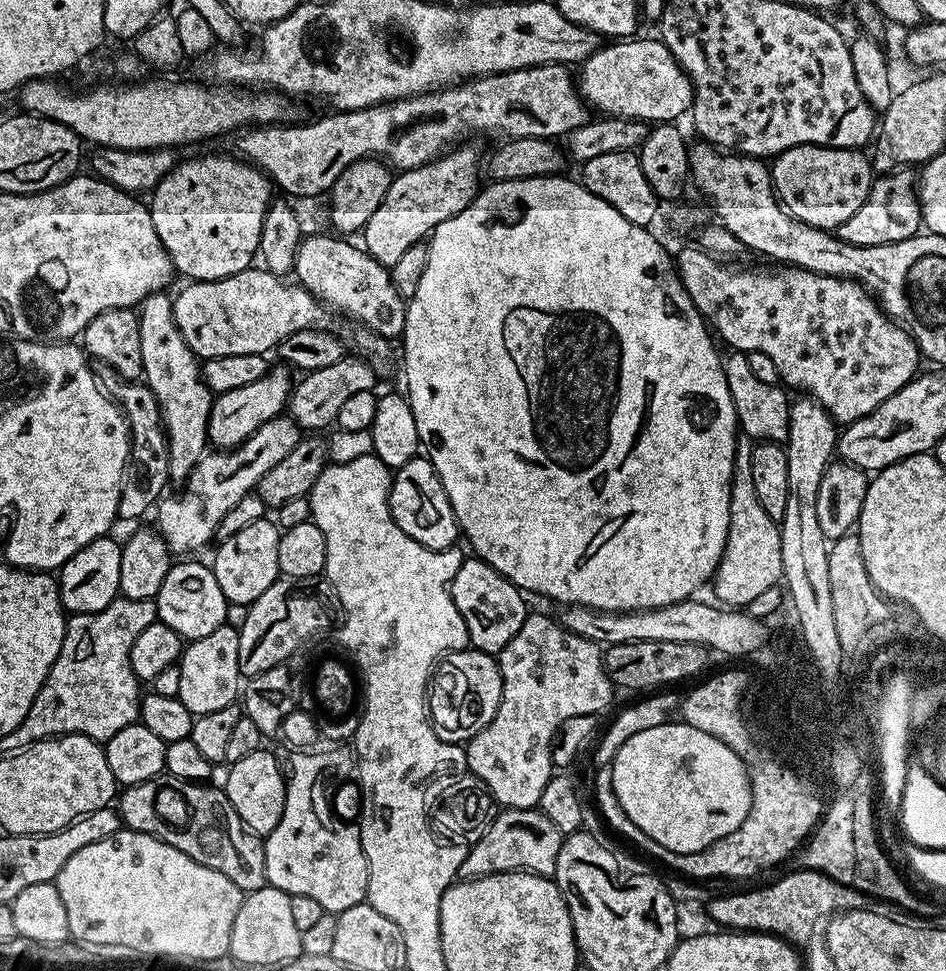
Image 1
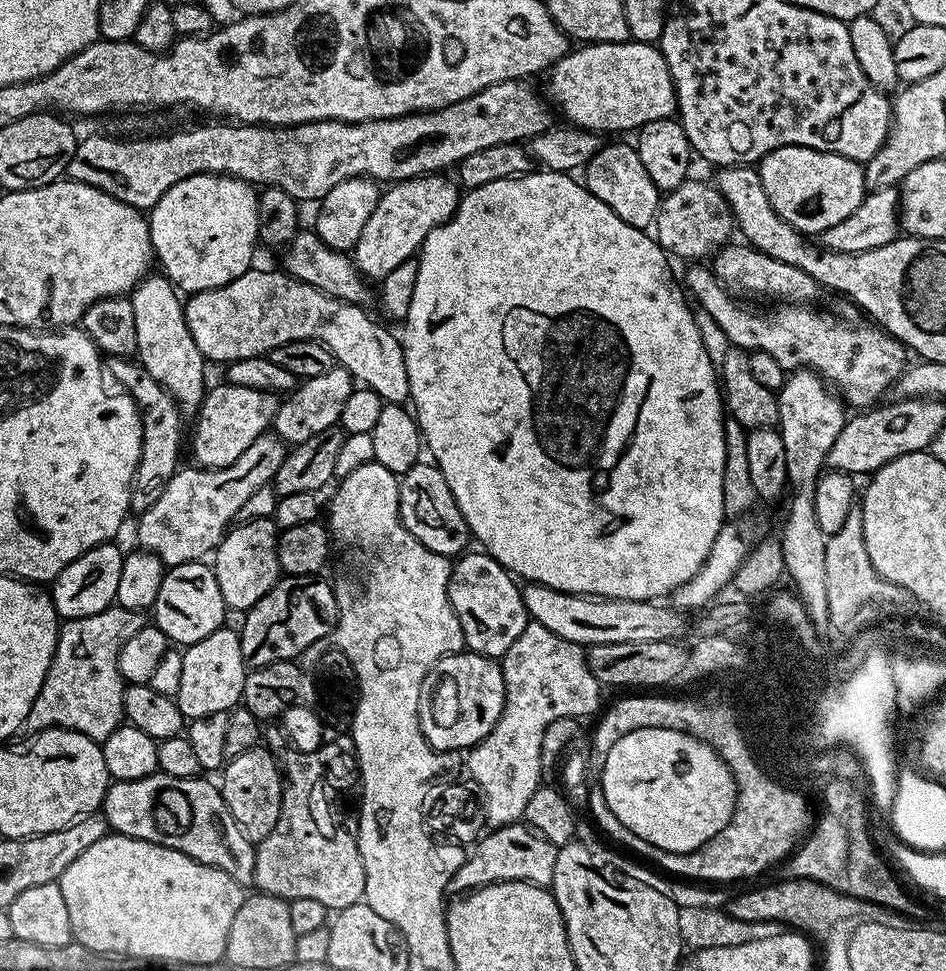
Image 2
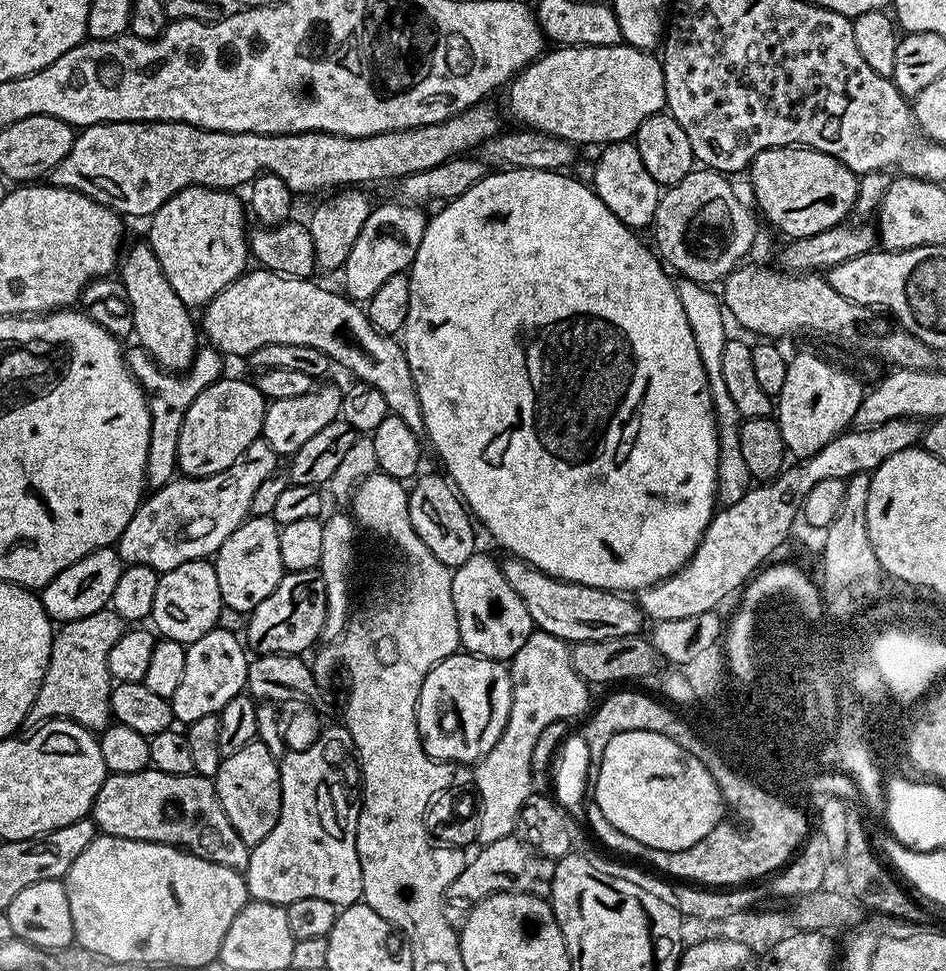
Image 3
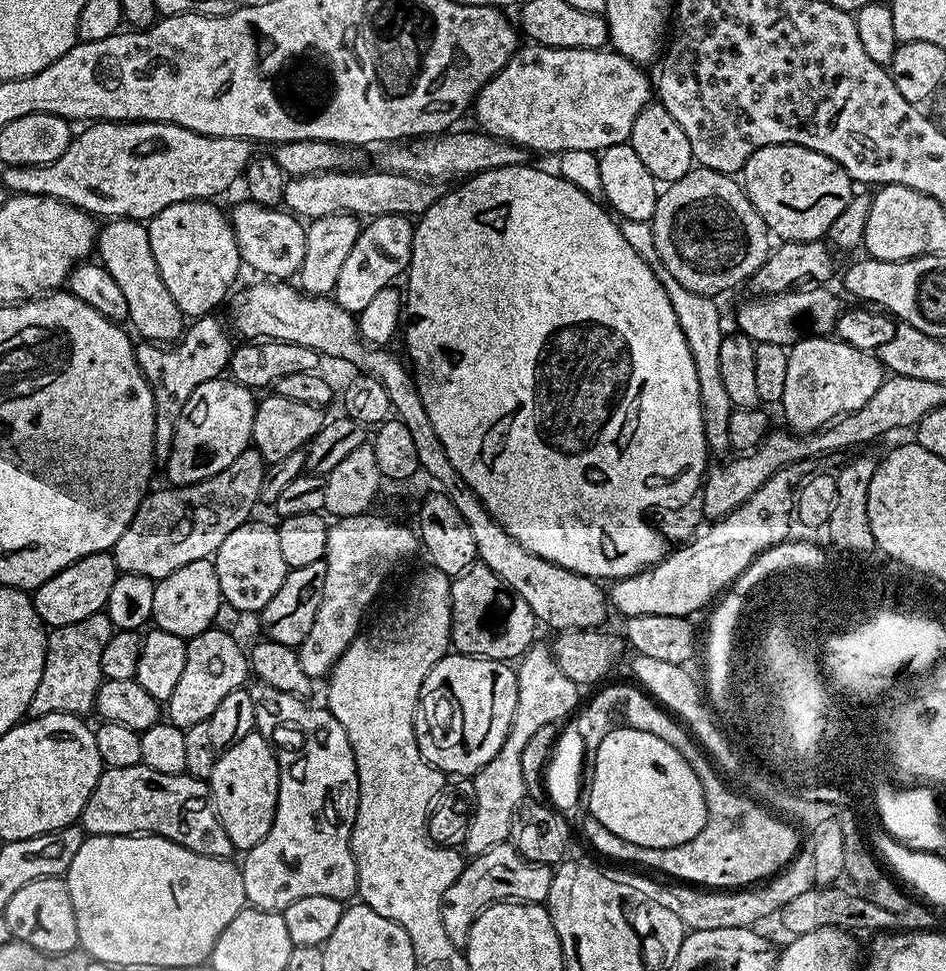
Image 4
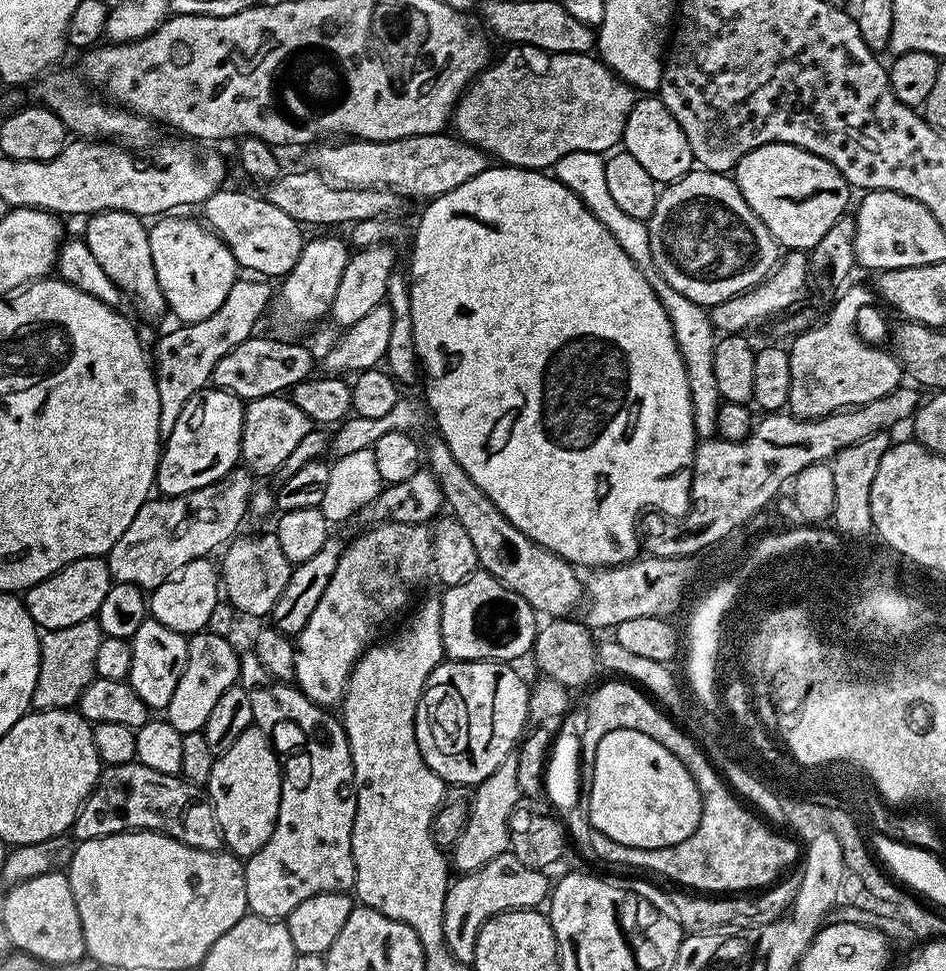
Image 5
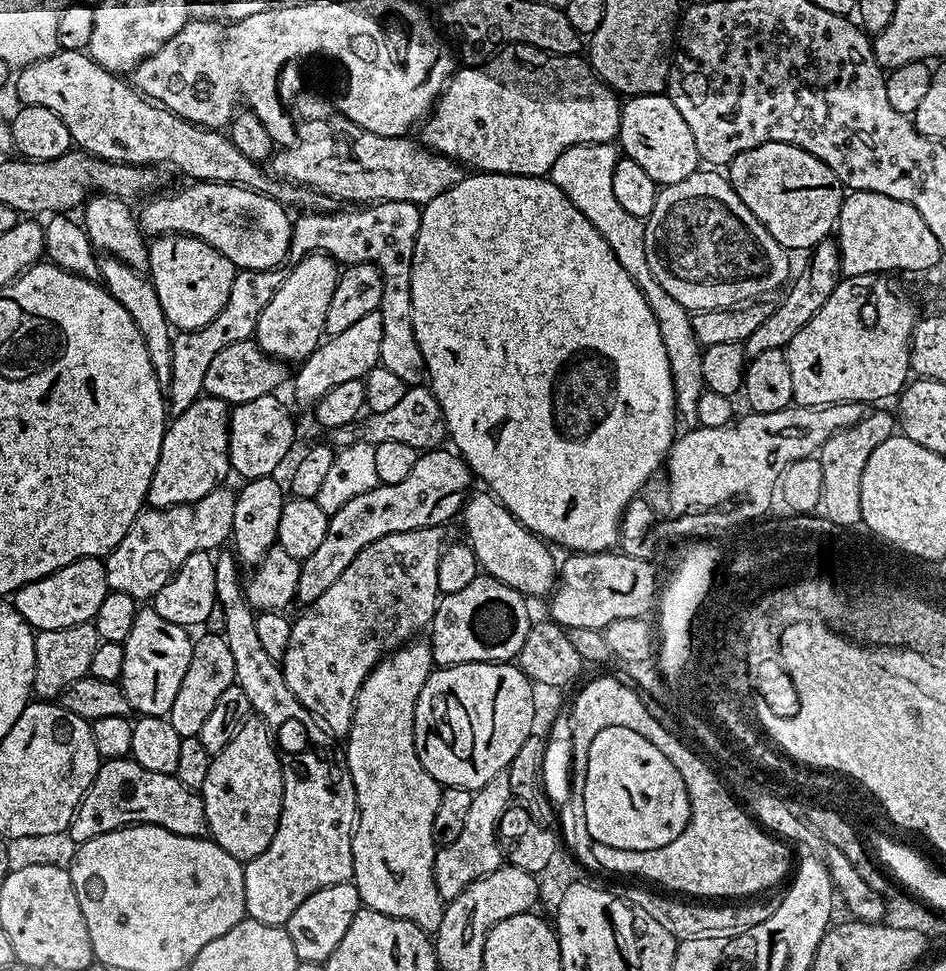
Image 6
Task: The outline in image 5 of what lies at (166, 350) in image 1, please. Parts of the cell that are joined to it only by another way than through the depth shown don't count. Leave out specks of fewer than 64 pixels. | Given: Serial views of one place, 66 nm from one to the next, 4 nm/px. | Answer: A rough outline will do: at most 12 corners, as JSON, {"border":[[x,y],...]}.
{"border":[[129,212],[87,217],[82,239],[149,321],[164,289],[149,225]]}

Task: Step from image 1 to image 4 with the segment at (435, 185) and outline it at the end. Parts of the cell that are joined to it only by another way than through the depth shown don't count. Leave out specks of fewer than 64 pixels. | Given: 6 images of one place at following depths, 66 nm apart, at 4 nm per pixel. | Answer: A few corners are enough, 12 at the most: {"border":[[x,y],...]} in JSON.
{"border":[[409,217],[361,227],[334,289],[359,314],[412,261]]}

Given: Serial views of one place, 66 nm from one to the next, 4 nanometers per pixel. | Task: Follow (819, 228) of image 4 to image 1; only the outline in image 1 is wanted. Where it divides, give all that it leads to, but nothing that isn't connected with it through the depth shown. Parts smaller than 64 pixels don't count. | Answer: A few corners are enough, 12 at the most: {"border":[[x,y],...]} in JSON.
{"border":[[803,144],[770,164],[796,220],[836,230],[867,201],[854,148]]}

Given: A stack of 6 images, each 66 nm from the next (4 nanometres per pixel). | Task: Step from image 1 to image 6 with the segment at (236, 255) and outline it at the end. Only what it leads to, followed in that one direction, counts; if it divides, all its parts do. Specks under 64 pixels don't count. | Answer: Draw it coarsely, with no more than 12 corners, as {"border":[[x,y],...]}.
{"border":[[200,239],[149,247],[173,329],[206,326],[238,269]]}

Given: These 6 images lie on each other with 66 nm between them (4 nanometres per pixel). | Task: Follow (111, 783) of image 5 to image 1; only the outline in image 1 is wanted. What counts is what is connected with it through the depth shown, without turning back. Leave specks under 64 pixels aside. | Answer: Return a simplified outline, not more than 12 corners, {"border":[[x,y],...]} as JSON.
{"border":[[167,774],[119,793],[125,829],[145,832],[265,887],[264,840],[223,787]]}

